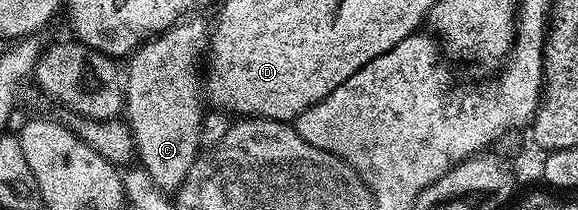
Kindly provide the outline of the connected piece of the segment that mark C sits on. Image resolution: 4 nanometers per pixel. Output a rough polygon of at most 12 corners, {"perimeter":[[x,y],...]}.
{"perimeter":[[184,17],[126,63],[125,118],[155,183],[201,153],[209,22]]}

